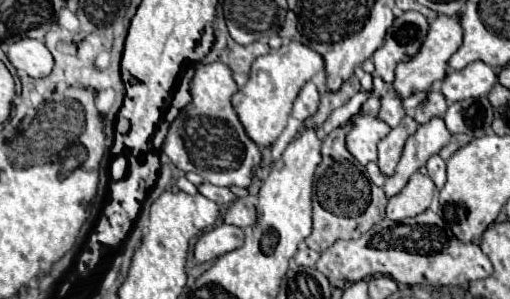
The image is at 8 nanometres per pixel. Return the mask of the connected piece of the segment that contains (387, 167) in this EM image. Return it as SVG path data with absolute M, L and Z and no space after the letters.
M406 115L406 117L400 121L400 125L398 125L396 129L392 129L392 131L378 143L378 167L380 167L380 171L382 171L386 177L390 177L390 175L394 173L394 169L396 169L400 157L402 157L404 143L406 143L406 139L408 139L412 133L416 133L416 129L418 129L418 123L416 123L410 115Z

